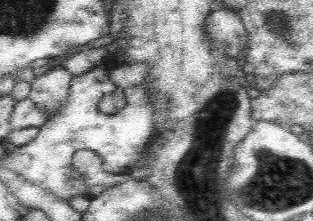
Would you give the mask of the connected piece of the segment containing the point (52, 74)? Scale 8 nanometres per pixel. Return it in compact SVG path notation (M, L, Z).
M63 67L46 71L44 75L32 81L28 98L38 109L46 113L48 118L54 117L70 95L72 79L73 75Z

